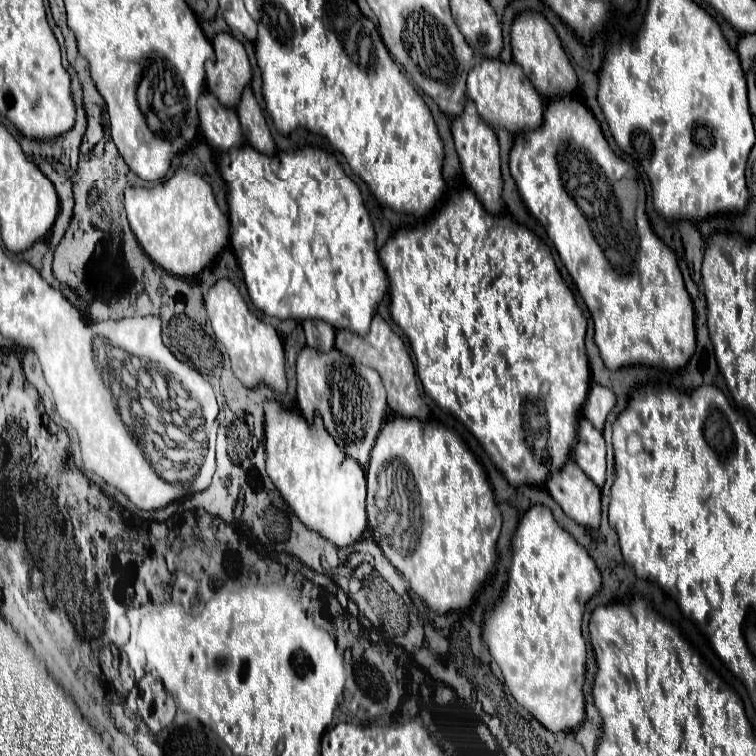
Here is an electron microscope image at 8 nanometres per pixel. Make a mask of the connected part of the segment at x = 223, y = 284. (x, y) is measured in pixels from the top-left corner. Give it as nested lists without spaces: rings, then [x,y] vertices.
[[[227,278],[217,280],[205,296],[205,308],[207,308],[207,316],[211,320],[213,332],[225,344],[227,354],[231,358],[231,368],[233,368],[235,376],[241,380],[241,384],[247,388],[257,388],[259,384],[265,384],[265,386],[285,394],[287,380],[285,380],[281,338],[271,324],[265,324],[263,320],[259,320],[247,308],[237,286],[231,284]]]

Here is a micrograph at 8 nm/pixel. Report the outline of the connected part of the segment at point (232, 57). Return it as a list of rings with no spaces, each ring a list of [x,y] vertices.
[[[227,32],[213,38],[217,60],[207,66],[207,88],[227,108],[237,108],[243,88],[251,84],[253,72],[243,44]]]

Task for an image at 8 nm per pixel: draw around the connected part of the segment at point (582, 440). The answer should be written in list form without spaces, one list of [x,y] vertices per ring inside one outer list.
[[[587,418],[579,420],[573,458],[579,468],[601,488],[605,482],[605,440],[603,434],[595,430]]]

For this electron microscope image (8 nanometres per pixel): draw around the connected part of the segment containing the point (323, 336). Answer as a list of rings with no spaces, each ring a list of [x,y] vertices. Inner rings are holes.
[[[305,320],[303,322],[307,346],[315,350],[333,350],[335,346],[335,328],[329,326],[327,322],[317,322],[317,320]]]

